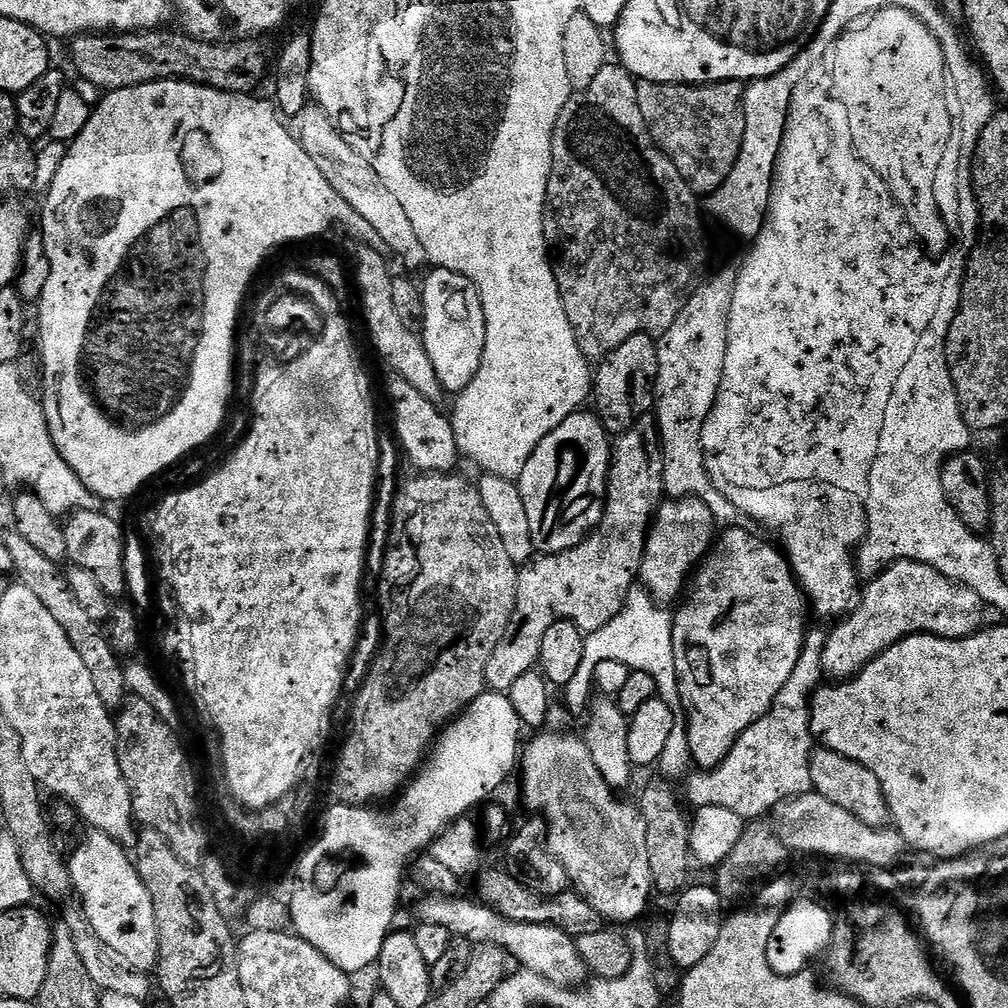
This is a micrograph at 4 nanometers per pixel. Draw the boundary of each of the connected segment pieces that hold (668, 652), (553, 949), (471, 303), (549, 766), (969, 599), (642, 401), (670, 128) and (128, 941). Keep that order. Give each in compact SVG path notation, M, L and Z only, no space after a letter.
M633 590L628 595L628 603L602 630L590 632L584 638L584 657L581 673L591 673L600 660L622 662L622 666L634 672L645 672L654 678L658 699L670 706L677 722L685 719L684 703L680 697L678 670L674 662L674 642L672 641L673 613L667 607L653 600L652 595L643 590Z
M425 895L424 901L417 906L419 923L432 926L446 926L453 938L469 940L472 945L493 944L507 952L513 961L516 960L521 969L538 974L562 988L572 988L585 983L589 979L588 968L576 949L573 937L556 928L552 924L519 924L508 921L493 908L475 899L464 900L455 896Z
M436 266L436 269L425 280L422 280L422 291L426 306L422 333L426 354L430 354L430 362L434 362L434 374L438 374L438 382L444 388L445 393L458 394L466 390L470 382L474 382L478 374L478 366L482 366L482 354L486 346L486 318L482 310L480 292L462 274L446 270L443 266Z
M544 730L523 745L518 760L520 792L524 795L525 806L532 811L529 813L539 814L547 824L548 849L566 870L571 887L605 921L628 926L640 920L639 916L648 908L648 899L654 896L650 858L646 851L646 822L642 822L639 807L635 803L623 804L606 778L598 774L598 766L594 766L586 742L579 735L567 736L566 733L564 730Z
M899 560L863 585L855 608L833 627L837 627L836 629L828 632L828 641L822 650L822 670L829 681L851 680L867 666L869 660L878 658L878 654L890 650L890 646L902 642L907 636L941 636L947 640L961 640L963 636L973 636L981 631L985 623L984 612L986 613L986 605L980 601L978 594L974 594L974 590L955 584L953 580L938 574L938 570L922 562Z
M634 334L634 338L622 342L618 350L614 350L599 361L594 372L594 404L595 415L600 417L600 424L610 434L631 432L641 423L644 415L654 408L656 395L656 375L659 370L657 341L646 334Z
M641 80L636 89L642 118L657 148L674 162L678 174L682 174L697 197L707 198L717 192L738 162L742 150L742 138L746 134L745 85L738 80L723 80L720 84L663 84Z
M95 830L87 834L89 836L77 846L76 853L70 856L67 865L88 925L114 954L130 962L130 966L140 972L151 973L160 959L154 902L142 878L136 873L133 857L124 853L125 845Z

